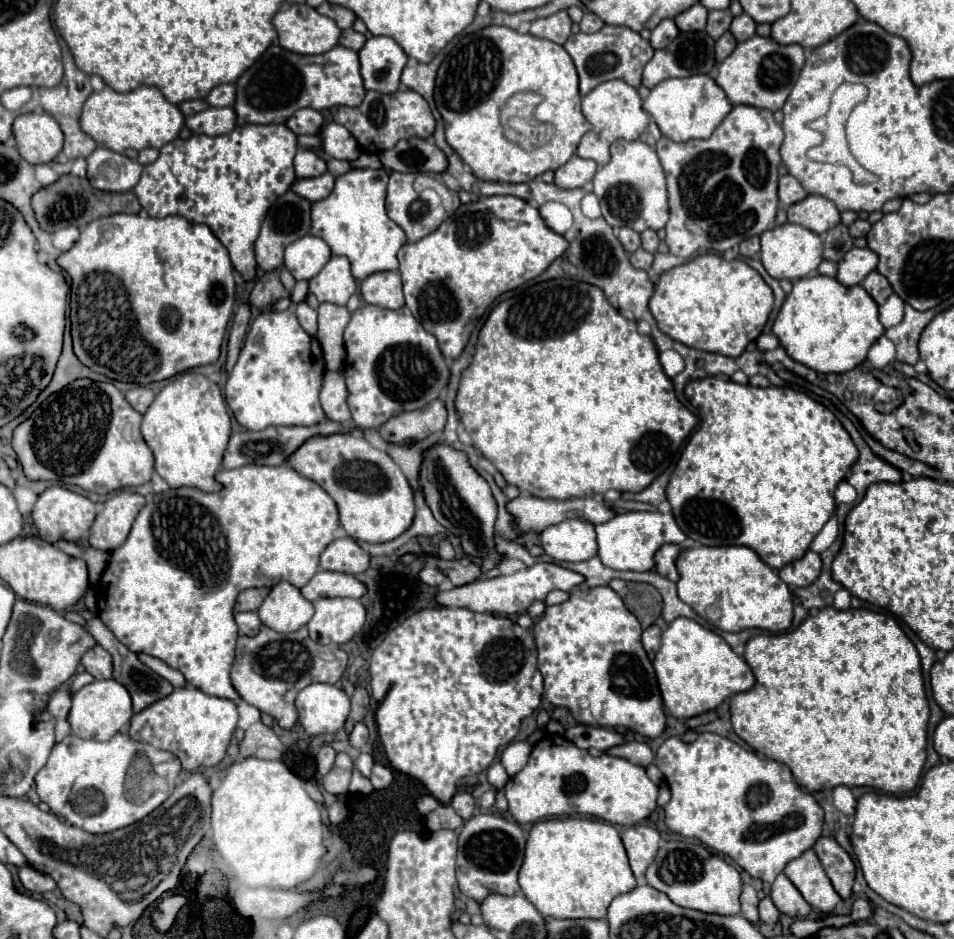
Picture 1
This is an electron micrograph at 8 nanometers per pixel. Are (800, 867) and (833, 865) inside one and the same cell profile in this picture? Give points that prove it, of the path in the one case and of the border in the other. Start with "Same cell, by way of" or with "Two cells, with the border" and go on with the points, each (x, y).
Two cells, with the border (812, 848), (819, 857), (828, 879), (832, 882), (842, 901)

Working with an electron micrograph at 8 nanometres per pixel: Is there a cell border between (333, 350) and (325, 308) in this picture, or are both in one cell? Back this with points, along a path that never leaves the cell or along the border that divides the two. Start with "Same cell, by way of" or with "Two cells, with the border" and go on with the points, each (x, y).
Same cell, by way of (327, 330)

